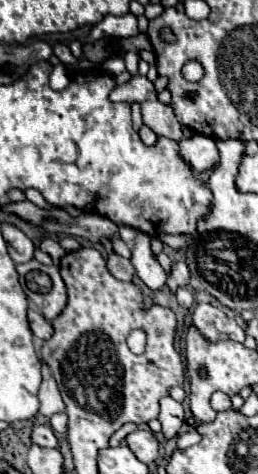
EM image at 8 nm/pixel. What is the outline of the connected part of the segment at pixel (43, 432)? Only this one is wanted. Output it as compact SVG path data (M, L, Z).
M33 426L33 434L31 434L33 442L43 446L43 448L57 448L59 446L59 440L57 436L53 434L53 430L49 426Z

